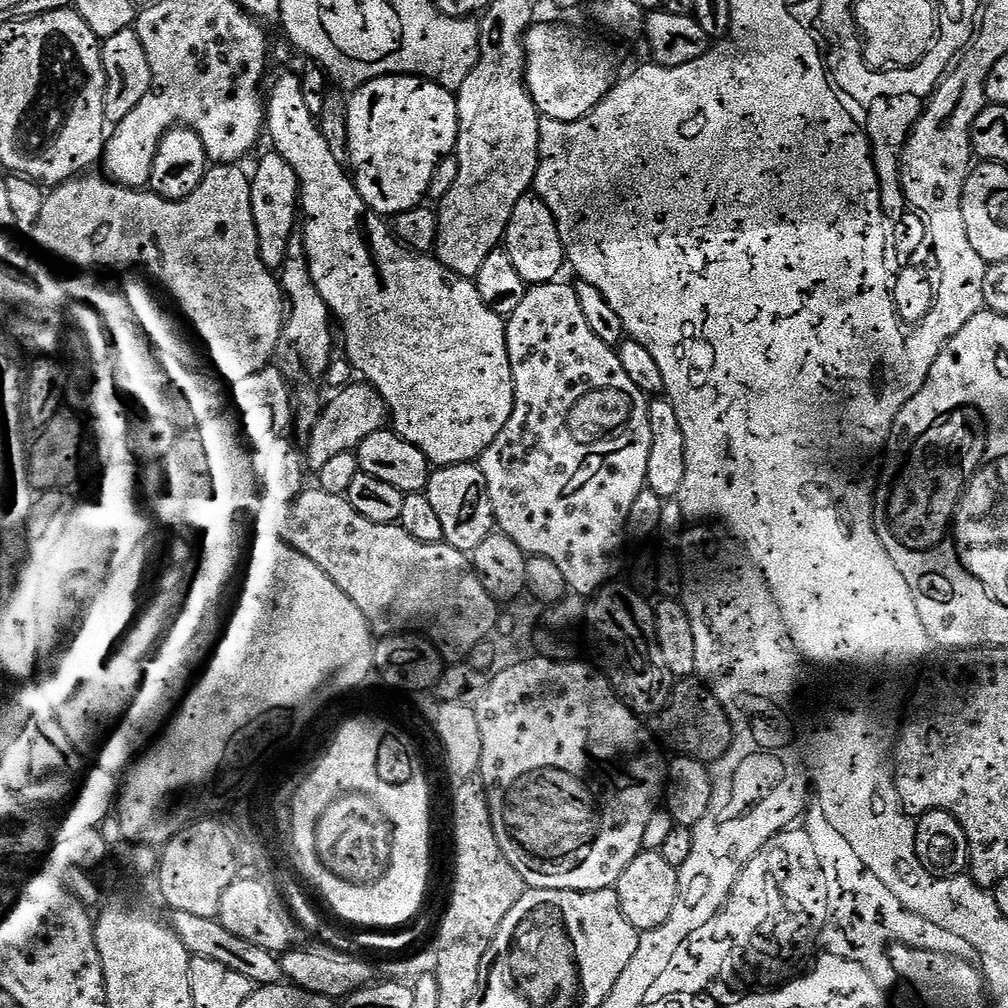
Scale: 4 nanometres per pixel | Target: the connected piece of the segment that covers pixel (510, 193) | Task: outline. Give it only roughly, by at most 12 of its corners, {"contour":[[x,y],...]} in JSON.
{"contour":[[528,12],[483,13],[434,255],[476,277],[533,191]]}

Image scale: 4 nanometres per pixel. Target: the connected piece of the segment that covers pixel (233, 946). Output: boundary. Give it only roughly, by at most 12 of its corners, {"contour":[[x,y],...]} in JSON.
{"contour":[[173,911],[170,927],[191,952],[253,986],[285,979],[281,957],[219,919]]}

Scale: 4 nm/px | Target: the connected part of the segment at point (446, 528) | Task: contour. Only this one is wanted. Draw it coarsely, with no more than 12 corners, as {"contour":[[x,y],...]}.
{"contour":[[479,463],[428,479],[444,543],[473,553],[497,531]]}

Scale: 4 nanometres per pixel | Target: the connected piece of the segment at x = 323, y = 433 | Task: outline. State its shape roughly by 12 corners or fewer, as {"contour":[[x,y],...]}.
{"contour":[[371,384],[342,389],[314,429],[313,469],[355,453],[390,409]]}

